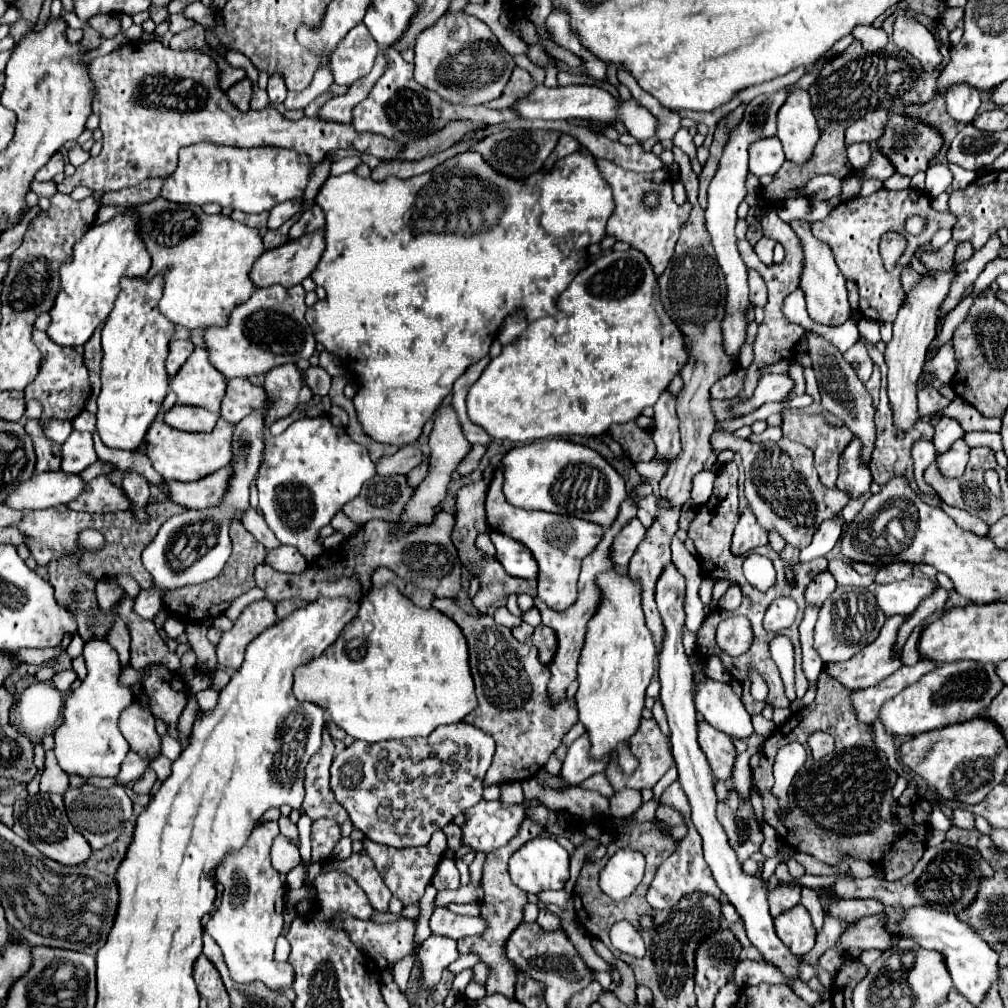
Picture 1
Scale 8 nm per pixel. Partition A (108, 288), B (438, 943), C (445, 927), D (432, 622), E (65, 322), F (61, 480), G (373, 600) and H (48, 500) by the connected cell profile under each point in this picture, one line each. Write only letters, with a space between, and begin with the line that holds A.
A E
B
C
D G
F H

